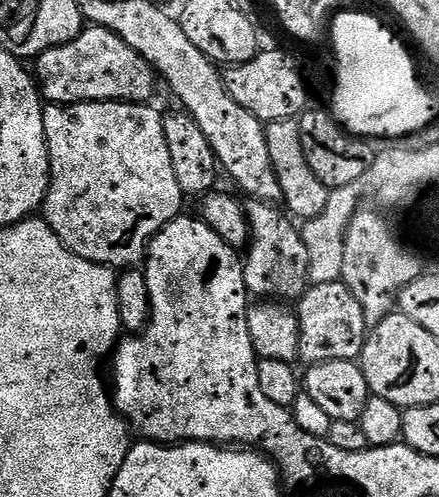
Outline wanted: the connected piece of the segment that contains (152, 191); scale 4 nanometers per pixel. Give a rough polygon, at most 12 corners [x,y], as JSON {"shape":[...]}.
{"shape":[[45,105],[43,220],[140,266],[182,212],[162,110]]}

